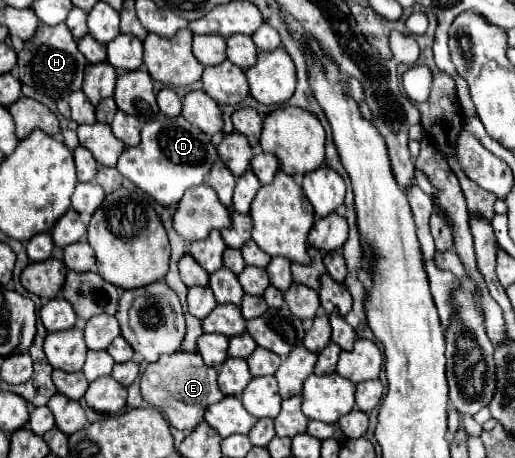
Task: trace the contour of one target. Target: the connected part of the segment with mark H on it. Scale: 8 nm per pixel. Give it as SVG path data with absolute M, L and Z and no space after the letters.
M40 24L36 34L24 42L22 52L18 52L18 78L22 84L34 88L36 92L40 92L52 100L68 98L70 92L80 90L80 82L82 82L86 64L88 64L88 60L78 50L74 36L66 24L58 24L58 26Z

